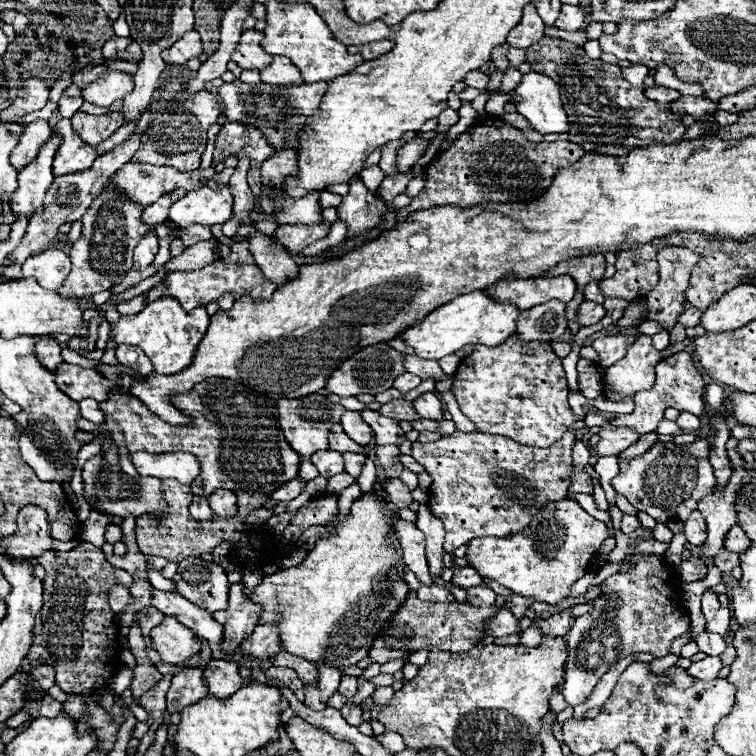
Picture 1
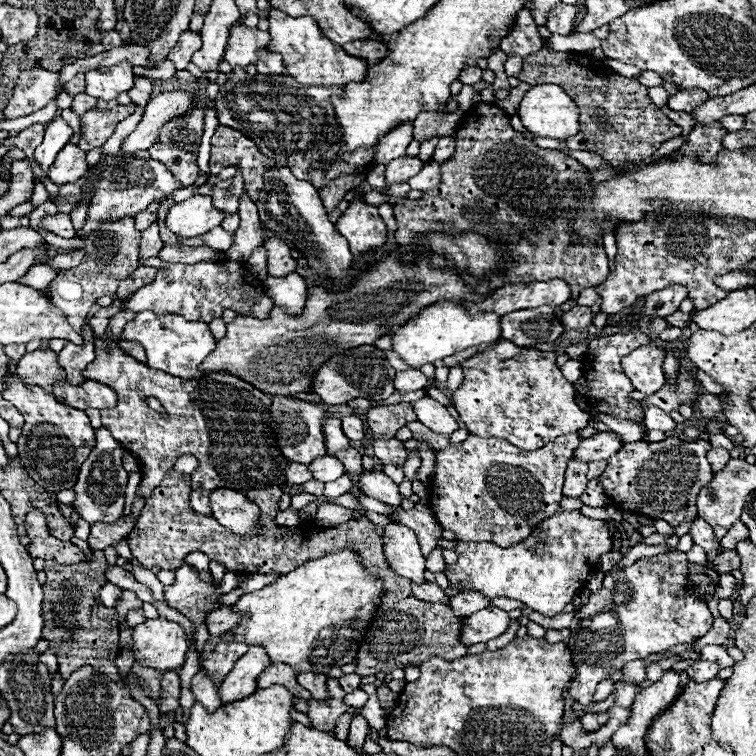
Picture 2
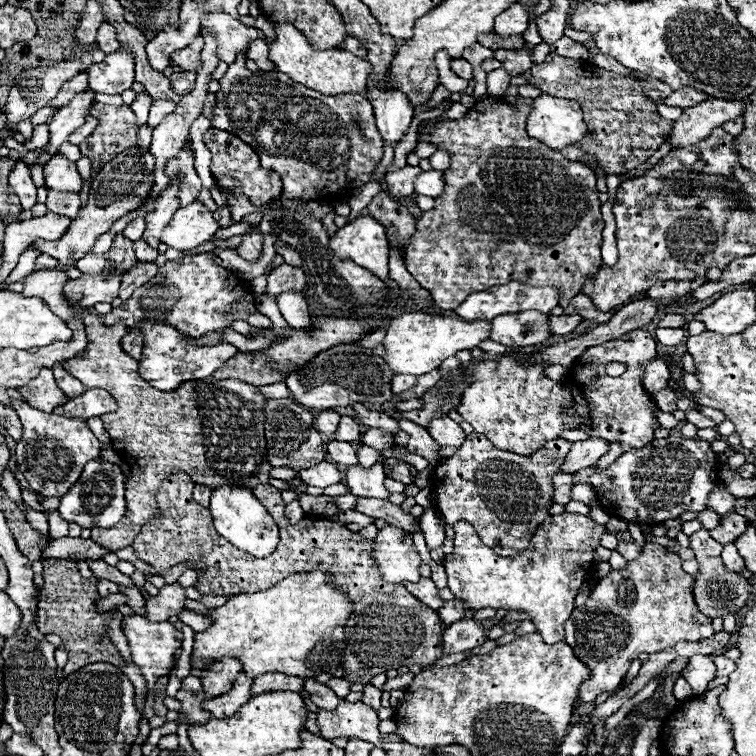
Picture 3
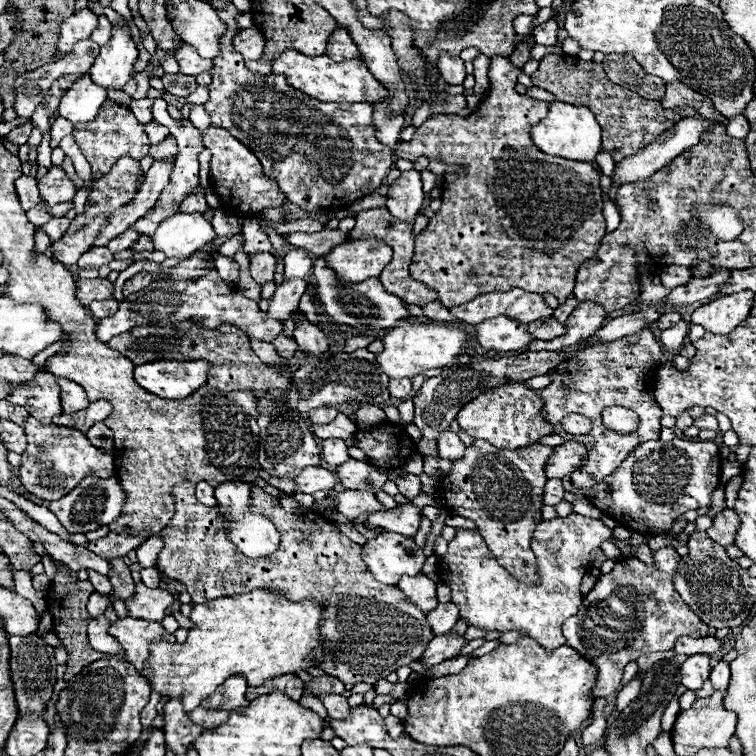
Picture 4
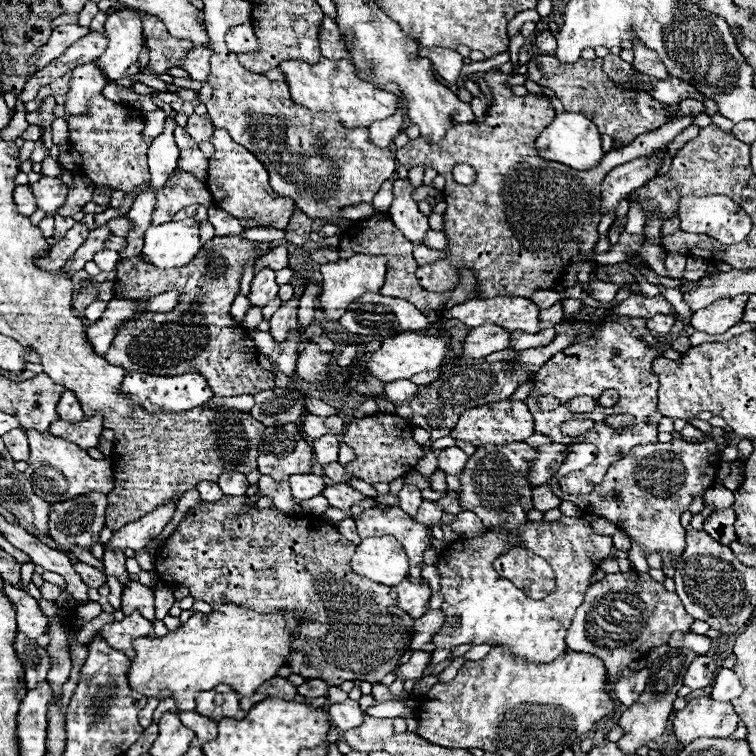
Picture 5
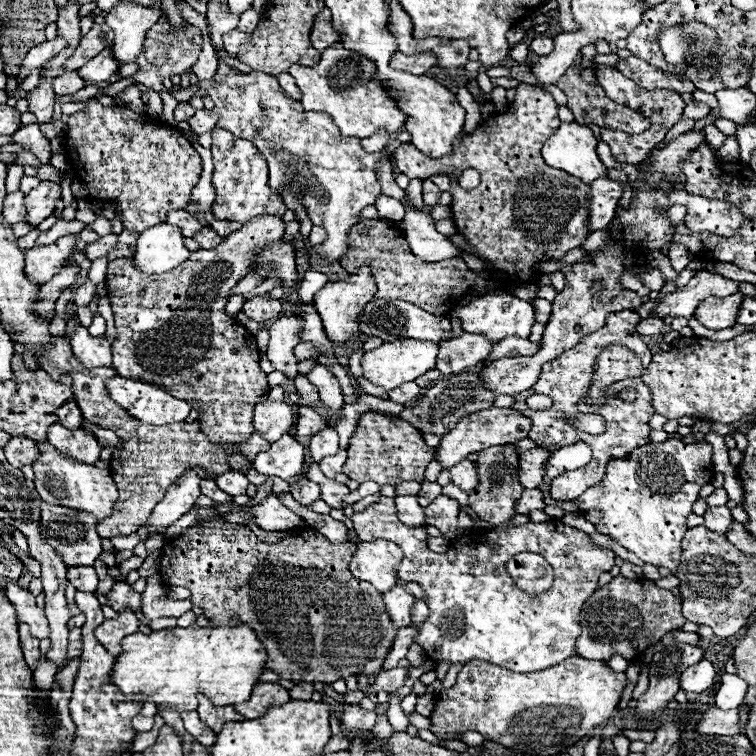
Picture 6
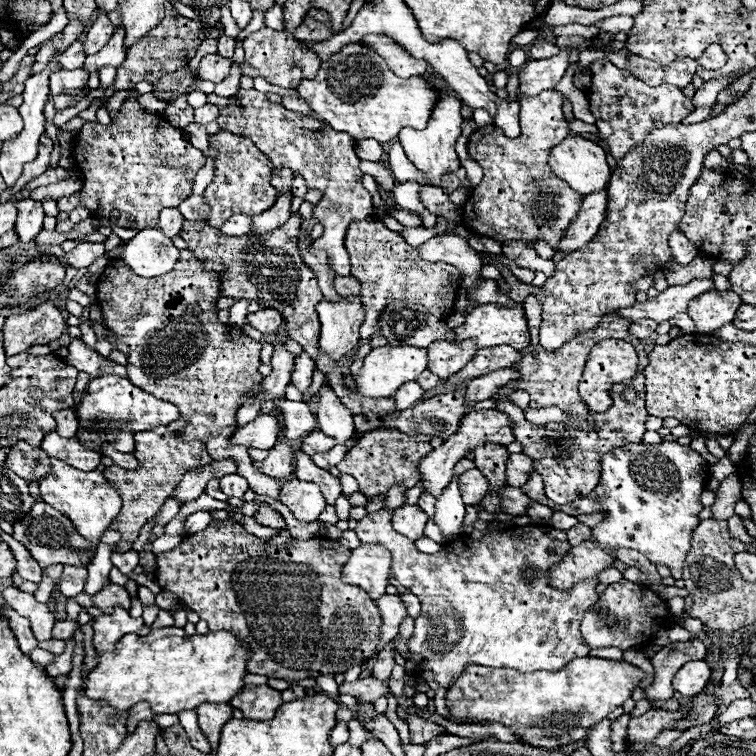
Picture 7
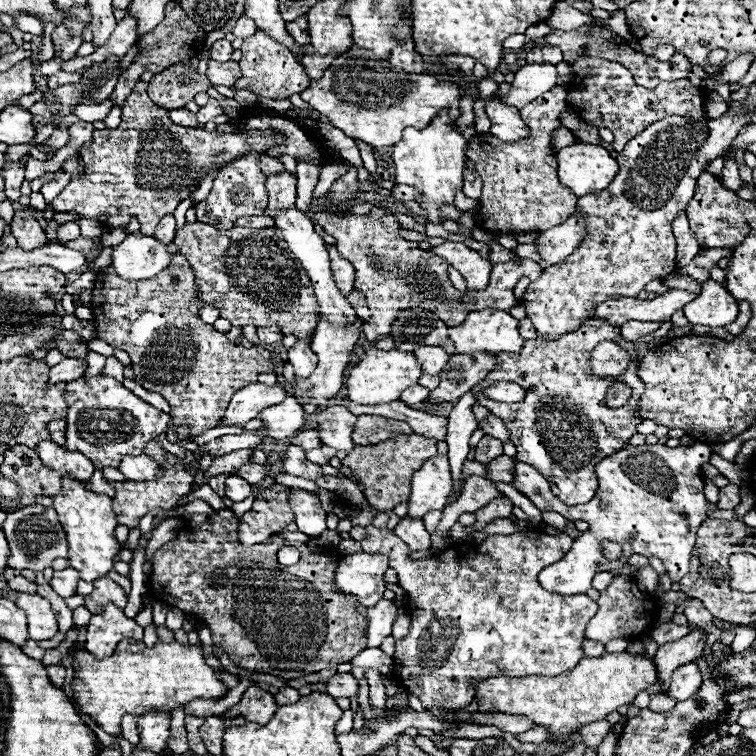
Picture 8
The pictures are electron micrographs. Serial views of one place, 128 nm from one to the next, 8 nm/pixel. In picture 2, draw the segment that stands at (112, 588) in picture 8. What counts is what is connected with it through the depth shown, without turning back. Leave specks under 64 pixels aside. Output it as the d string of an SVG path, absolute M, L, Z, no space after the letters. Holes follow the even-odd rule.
M182 564L176 570L176 582L172 586L164 588L164 598L166 598L168 606L178 610L180 614L188 616L192 620L192 624L196 626L198 654L202 652L202 648L210 636L206 632L206 628L200 628L204 614L214 608L220 608L220 604L218 604L220 594L216 592L218 586L220 586L220 582L202 582L198 578L198 572L194 572L188 564Z

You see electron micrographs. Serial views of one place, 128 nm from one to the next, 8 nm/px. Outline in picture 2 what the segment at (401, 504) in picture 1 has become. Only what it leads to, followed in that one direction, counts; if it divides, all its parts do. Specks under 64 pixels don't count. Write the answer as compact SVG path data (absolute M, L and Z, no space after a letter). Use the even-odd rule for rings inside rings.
M364 470L358 478L358 490L390 506L400 506L398 486L382 470Z

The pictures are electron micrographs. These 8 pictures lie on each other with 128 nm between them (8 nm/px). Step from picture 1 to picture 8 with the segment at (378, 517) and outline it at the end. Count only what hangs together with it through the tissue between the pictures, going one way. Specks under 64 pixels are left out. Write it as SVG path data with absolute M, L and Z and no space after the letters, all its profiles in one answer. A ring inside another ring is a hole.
M122 640L122 644L118 644L116 652L106 658L106 660L94 660L94 656L90 656L84 650L76 650L74 646L70 646L70 656L78 662L78 670L74 672L74 678L70 680L70 690L72 690L72 698L76 700L78 708L82 714L90 716L104 732L118 736L122 732L122 716L124 714L144 714L150 710L158 710L158 712L170 712L174 706L194 700L194 698L222 698L228 688L216 678L216 668L208 666L204 662L202 656L202 646L190 646L184 648L178 642L172 644L164 644L158 642L154 648L146 648L144 642L136 642L136 640Z

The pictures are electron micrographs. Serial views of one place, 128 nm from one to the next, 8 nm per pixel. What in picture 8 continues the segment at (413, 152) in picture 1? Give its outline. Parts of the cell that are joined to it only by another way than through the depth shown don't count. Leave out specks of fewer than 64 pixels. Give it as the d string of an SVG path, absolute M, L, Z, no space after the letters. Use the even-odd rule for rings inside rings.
M446 242L442 246L432 248L432 252L446 258L448 264L452 264L464 276L468 290L486 288L494 264L490 260L482 258L476 250L464 246L462 242Z

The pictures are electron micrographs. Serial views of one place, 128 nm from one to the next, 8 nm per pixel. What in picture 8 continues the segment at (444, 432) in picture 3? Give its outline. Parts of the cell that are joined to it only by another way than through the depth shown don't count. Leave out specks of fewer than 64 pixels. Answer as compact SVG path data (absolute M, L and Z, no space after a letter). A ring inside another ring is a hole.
M470 476L466 480L466 484L464 484L462 496L454 504L448 504L442 510L442 520L438 524L436 534L432 536L432 552L442 552L446 548L446 544L444 544L444 532L450 530L458 522L460 514L464 514L464 512L476 512L478 508L490 504L492 500L496 500L500 496L502 494L494 486L494 482L490 482L490 480L482 478L482 476Z

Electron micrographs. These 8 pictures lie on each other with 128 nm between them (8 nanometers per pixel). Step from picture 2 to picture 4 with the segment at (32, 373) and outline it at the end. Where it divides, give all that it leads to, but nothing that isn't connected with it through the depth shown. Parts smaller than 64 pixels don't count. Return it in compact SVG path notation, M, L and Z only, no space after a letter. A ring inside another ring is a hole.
M38 372L32 380L14 386L12 392L6 394L6 400L12 406L24 406L28 414L42 424L50 424L54 416L62 414L60 386L56 376L50 376L50 372Z

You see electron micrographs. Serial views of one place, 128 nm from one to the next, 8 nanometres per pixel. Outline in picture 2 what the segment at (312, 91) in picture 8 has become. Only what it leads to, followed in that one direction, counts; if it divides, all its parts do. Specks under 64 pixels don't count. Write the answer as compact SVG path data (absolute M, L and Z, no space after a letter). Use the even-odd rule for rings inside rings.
M270 8L270 44L268 52L282 54L286 74L296 78L304 86L346 86L350 82L362 82L368 72L368 62L356 56L350 56L342 50L342 46L332 44L326 36L320 34L316 22L310 16L290 18L284 12Z

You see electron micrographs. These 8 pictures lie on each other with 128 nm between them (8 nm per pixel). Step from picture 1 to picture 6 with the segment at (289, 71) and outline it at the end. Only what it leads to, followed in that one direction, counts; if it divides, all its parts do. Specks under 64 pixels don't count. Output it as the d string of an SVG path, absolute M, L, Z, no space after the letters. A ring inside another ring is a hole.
M230 30L230 32L226 32L226 36L222 36L224 50L228 54L236 56L238 54L238 46L242 44L242 40L248 40L248 38L250 38L250 34L244 34L244 32L238 32L238 30Z

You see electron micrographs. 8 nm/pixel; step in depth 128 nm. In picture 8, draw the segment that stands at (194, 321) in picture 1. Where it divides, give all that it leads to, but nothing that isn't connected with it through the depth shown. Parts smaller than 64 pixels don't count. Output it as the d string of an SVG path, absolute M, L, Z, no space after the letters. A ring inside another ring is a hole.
M112 376L78 378L74 382L68 382L64 400L68 402L68 448L70 452L82 452L98 470L104 470L106 466L118 468L124 454L142 454L150 440L166 432L170 420L170 414L140 400Z

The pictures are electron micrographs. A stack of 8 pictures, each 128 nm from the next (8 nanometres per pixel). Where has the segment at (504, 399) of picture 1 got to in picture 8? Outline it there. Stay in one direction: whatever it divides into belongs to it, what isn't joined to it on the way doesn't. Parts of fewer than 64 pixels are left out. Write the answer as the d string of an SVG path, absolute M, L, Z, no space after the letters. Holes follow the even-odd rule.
M492 414L480 424L480 428L484 430L484 434L490 434L490 436L502 440L502 442L506 442L506 440L510 438L510 432L508 432L506 426L502 424L502 420L498 420L498 418L492 416ZM436 456L424 462L424 468L412 476L412 494L408 514L424 518L430 510L442 510L452 490L452 474L446 456Z

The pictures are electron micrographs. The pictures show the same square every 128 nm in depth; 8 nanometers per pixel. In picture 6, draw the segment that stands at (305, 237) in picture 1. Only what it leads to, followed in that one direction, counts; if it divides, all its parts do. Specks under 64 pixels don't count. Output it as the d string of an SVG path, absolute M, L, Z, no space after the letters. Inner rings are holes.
M280 316L270 326L270 342L268 342L268 360L274 370L286 374L286 378L298 376L298 360L292 354L292 348L300 342L298 332L302 328L302 320L298 316Z

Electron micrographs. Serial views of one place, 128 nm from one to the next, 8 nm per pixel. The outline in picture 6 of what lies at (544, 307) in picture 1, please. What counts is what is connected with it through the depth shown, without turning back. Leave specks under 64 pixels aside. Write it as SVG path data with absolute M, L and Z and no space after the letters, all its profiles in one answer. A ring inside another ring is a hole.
M462 334L458 338L444 340L438 350L436 370L440 374L460 374L462 370L476 366L490 354L492 344L484 336Z

